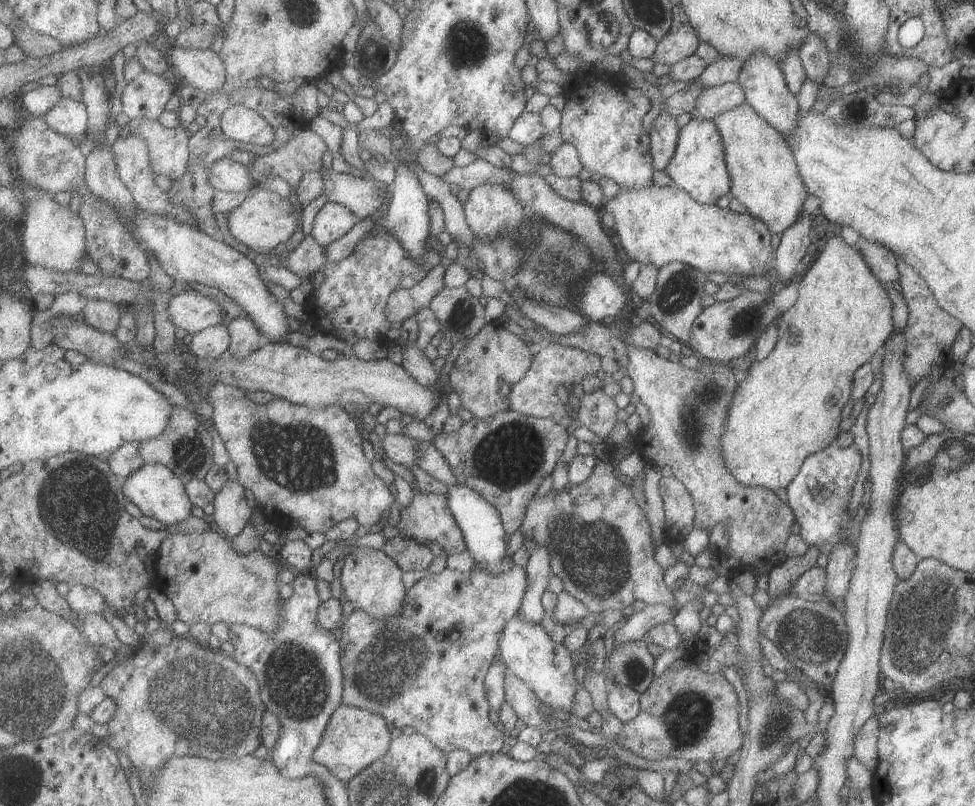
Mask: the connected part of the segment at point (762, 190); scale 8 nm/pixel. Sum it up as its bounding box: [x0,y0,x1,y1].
[714,103,809,235]

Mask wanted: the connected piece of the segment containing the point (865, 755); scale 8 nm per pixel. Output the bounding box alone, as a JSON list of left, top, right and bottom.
[853,716,879,773]

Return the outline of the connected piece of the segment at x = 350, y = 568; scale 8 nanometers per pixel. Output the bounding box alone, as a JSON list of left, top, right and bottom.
[341,546,409,618]

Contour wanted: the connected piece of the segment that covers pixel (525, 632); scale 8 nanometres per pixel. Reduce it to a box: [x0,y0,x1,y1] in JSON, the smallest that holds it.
[499,612,582,715]

